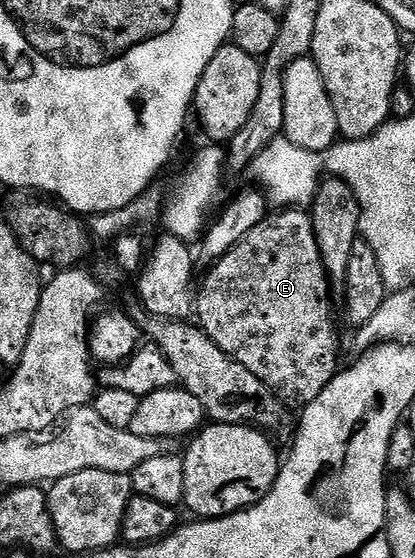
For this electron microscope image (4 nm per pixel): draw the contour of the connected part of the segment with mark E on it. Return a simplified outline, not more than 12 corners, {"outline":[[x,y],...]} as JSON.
{"outline":[[310,213],[210,263],[199,329],[288,407],[335,379]]}

